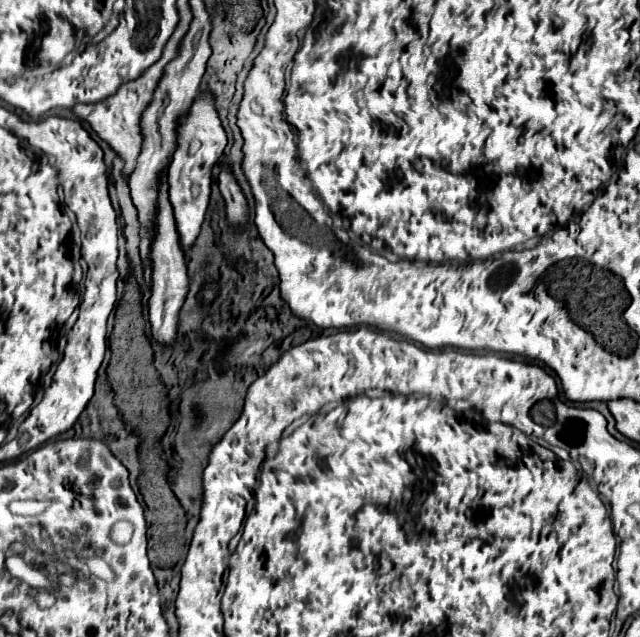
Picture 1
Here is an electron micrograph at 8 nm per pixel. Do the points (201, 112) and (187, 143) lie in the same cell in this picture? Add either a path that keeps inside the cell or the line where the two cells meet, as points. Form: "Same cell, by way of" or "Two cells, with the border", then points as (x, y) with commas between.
Same cell, by way of (190, 126)

